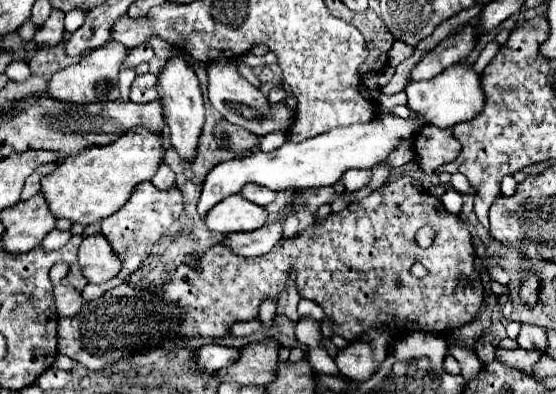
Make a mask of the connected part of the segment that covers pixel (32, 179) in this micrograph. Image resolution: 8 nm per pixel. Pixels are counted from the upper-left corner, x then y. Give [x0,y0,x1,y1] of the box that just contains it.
[21,161,57,199]

